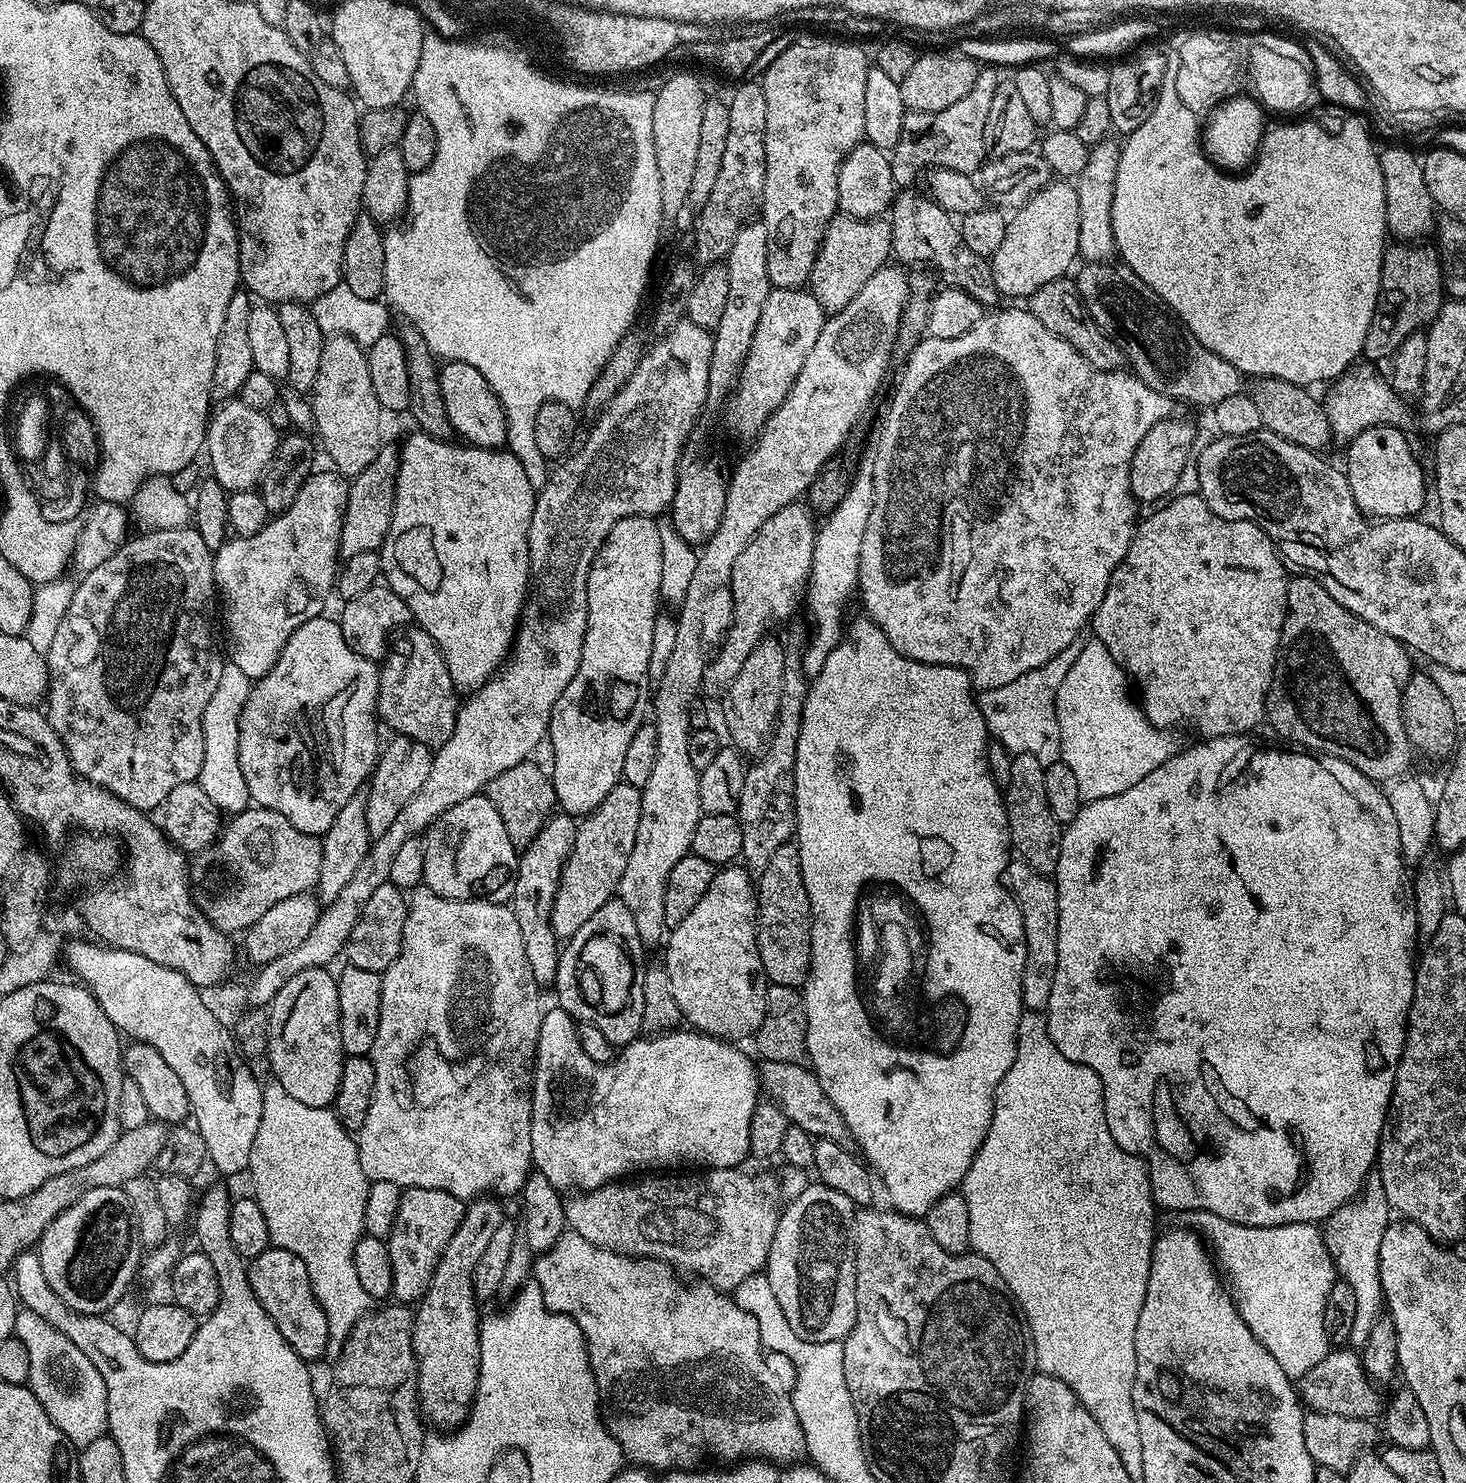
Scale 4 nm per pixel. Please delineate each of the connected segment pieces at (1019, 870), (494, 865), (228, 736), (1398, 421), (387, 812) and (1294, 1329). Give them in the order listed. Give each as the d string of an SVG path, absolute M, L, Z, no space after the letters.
M1009 859L1004 870L1004 887L1016 899L1026 934L1026 966L1022 974L1022 998L1025 1009L1044 1010L1050 1002L1054 974L1058 974L1058 894L1056 881L1034 870L1025 860Z
M471 796L458 802L458 806L450 806L450 810L446 810L437 820L432 821L428 831L423 833L422 839L426 850L424 884L430 890L434 890L434 894L455 900L511 901L520 857L514 842L510 842L510 834L506 834L506 826L502 826L502 814L494 810L487 796Z
M225 662L218 687L214 689L210 706L206 706L206 714L202 718L204 749L198 783L206 792L206 798L224 814L243 812L250 804L246 778L242 778L242 766L238 766L238 722L242 718L246 698L250 698L253 683L246 674L242 674L242 670L238 670L238 666Z
M1364 362L1331 381L1329 388L1332 389L1328 392L1326 407L1332 434L1337 441L1351 442L1367 428L1377 428L1380 424L1404 426L1408 420L1408 408L1404 405L1407 403L1396 393L1391 383L1385 377L1383 380L1372 368L1375 367L1371 363Z
M393 735L392 741L387 741L386 747L381 751L375 769L366 788L368 801L366 802L366 826L373 838L386 834L394 818L404 809L406 802L422 790L422 782L430 778L430 766L434 755L433 749L425 744L414 742L405 736Z
M1209 1212L1187 1213L1186 1224L1206 1237L1233 1304L1254 1338L1274 1354L1274 1362L1293 1378L1314 1370L1330 1350L1322 1314L1326 1294L1338 1279L1323 1231L1314 1224L1242 1226Z

